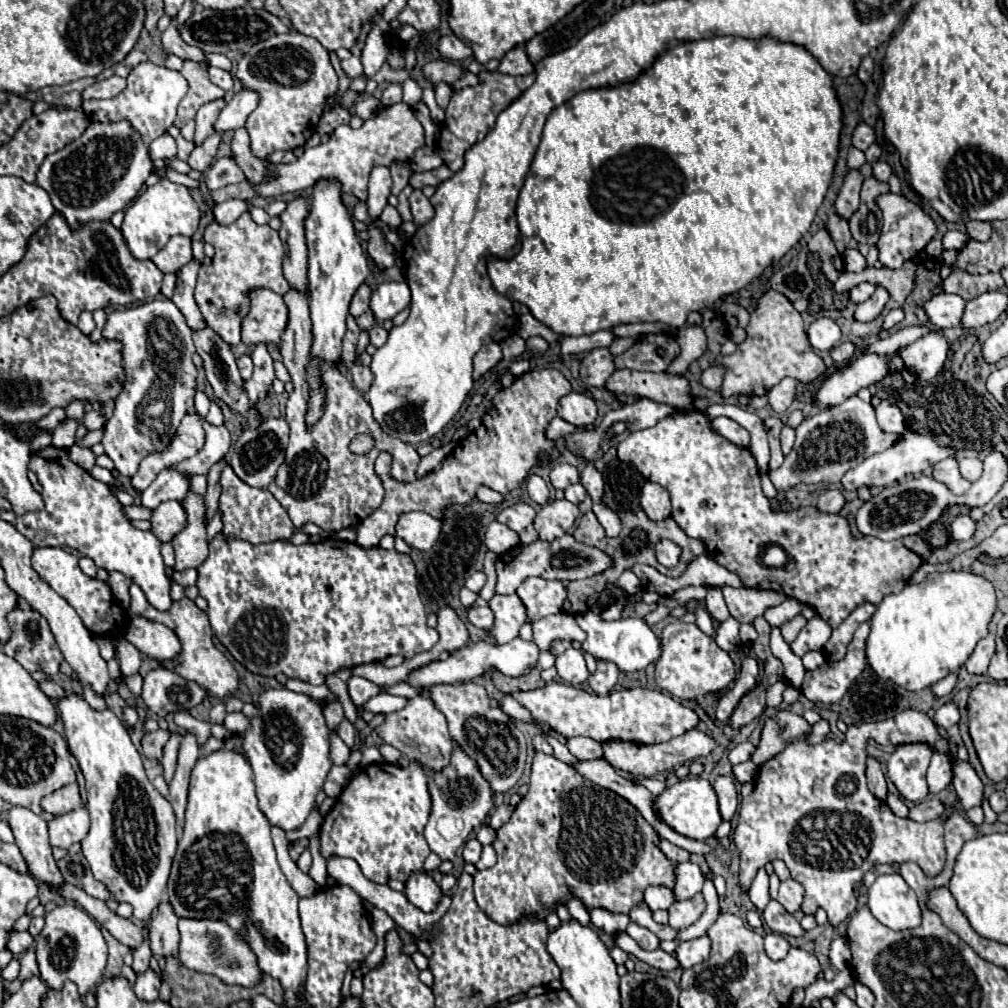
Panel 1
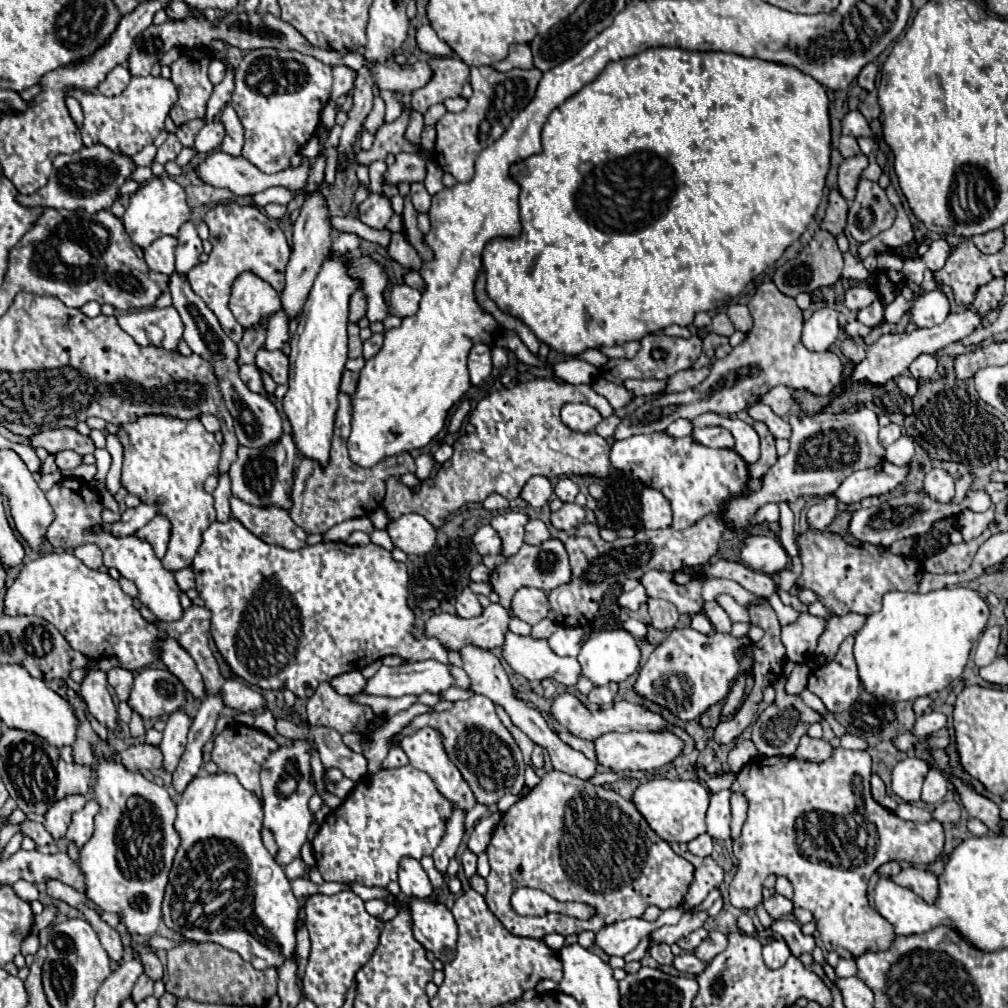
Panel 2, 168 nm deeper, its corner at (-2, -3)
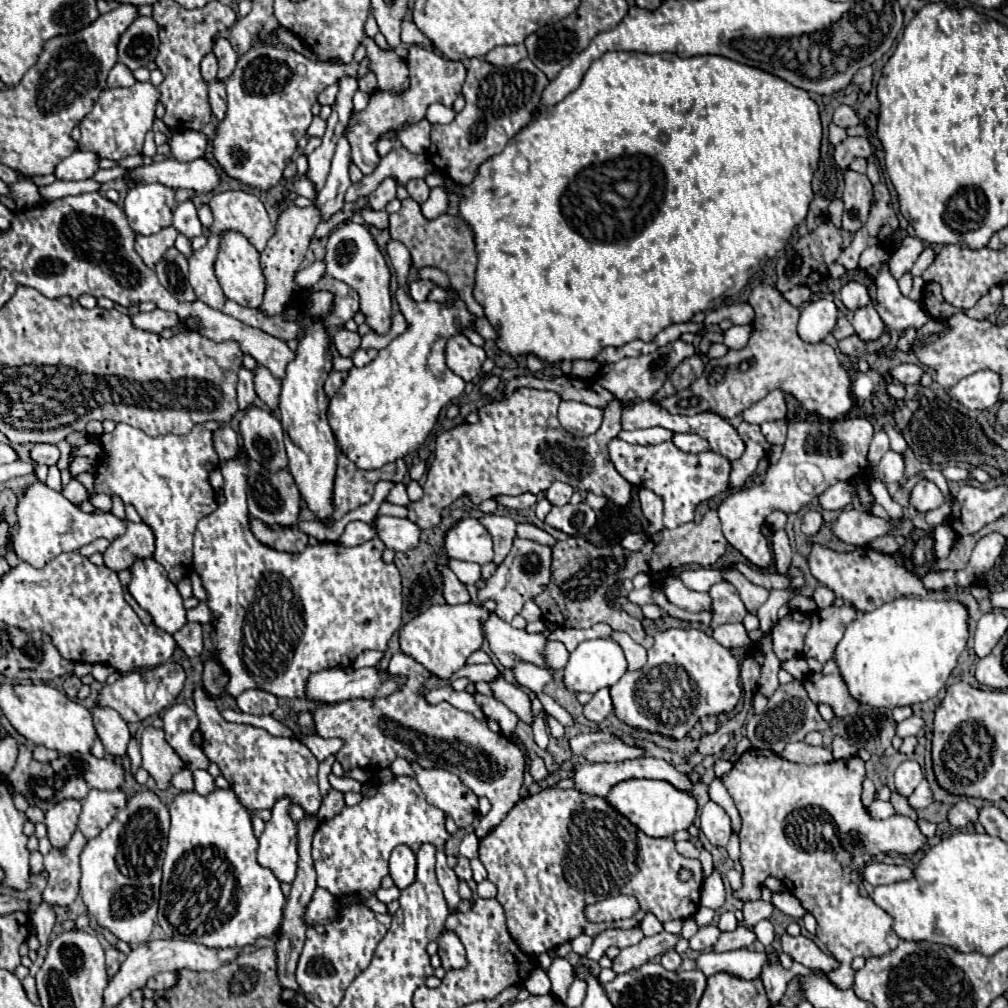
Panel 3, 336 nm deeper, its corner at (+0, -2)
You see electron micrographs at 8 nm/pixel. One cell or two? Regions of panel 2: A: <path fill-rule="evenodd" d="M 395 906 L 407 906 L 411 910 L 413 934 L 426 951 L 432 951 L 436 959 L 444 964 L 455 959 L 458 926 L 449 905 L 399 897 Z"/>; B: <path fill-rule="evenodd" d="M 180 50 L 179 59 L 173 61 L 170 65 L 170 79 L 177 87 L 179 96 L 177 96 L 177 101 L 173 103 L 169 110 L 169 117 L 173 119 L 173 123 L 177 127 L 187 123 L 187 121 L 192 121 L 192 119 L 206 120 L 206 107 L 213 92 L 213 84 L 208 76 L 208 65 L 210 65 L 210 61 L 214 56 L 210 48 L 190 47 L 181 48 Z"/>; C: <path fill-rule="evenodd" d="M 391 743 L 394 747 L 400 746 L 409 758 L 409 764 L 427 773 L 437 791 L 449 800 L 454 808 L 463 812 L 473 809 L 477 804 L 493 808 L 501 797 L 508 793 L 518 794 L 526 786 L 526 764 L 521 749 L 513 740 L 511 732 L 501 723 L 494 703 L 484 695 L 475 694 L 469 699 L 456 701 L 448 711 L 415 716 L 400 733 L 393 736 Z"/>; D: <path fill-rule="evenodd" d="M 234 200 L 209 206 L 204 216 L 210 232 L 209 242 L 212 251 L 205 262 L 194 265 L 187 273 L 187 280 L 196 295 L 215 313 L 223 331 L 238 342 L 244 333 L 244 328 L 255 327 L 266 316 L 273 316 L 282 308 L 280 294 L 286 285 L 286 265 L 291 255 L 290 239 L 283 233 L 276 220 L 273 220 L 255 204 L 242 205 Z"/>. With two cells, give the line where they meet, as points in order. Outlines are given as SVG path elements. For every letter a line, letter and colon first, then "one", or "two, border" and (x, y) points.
A: one
B: one
C: two, border (400, 745), (406, 735), (432, 727), (478, 803)
D: two, border (280, 293), (254, 272), (244, 270), (240, 273), (230, 287), (228, 308), (243, 328)

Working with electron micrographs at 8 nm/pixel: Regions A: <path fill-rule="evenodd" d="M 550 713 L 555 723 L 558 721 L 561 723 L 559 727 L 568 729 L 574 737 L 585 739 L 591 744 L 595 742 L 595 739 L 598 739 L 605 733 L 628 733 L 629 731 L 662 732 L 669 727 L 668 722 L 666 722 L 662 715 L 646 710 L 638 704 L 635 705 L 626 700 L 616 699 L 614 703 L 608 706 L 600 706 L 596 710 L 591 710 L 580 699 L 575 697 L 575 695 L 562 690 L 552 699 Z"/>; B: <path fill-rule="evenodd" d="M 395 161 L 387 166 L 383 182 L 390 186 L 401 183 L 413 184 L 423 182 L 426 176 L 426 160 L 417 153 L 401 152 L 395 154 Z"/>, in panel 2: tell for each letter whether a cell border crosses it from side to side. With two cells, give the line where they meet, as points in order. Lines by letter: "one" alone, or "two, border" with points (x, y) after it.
A: one
B: one

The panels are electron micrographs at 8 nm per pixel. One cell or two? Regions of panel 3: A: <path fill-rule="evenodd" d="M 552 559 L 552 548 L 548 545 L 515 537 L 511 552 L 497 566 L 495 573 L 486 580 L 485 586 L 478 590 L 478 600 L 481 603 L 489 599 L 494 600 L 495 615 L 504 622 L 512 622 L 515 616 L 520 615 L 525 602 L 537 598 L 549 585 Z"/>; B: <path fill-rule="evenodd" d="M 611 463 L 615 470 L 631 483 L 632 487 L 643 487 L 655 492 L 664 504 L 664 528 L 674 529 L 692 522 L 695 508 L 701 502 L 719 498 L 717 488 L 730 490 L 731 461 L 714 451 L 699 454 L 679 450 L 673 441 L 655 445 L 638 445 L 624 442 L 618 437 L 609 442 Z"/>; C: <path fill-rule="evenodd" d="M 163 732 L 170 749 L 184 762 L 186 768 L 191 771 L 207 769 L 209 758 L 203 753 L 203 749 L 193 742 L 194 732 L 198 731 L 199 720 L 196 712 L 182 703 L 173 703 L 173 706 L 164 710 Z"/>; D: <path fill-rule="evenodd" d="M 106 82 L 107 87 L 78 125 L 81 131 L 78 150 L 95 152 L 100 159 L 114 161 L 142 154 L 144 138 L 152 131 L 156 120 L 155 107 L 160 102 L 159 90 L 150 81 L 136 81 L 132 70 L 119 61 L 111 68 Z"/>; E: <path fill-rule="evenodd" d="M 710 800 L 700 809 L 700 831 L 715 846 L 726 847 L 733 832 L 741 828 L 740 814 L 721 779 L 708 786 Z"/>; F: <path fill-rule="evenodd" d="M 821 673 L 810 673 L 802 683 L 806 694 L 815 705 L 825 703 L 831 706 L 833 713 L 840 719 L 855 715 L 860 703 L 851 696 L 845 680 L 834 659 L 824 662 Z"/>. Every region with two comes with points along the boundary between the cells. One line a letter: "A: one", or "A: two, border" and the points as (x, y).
A: one
B: one
C: one
D: two, border (135, 80), (128, 86), (107, 87)
E: two, border (710, 800), (715, 801), (724, 810), (734, 831)
F: one

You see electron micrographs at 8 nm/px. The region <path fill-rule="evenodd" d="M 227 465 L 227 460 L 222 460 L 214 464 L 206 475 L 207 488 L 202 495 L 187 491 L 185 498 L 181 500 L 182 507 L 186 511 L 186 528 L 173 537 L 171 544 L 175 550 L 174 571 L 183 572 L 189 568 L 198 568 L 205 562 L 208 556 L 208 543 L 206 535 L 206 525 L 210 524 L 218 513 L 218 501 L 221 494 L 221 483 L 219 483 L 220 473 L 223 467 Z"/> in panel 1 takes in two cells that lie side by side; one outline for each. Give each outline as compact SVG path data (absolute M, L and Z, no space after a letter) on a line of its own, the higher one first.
M222 460L214 464L209 469L209 473L206 475L207 488L202 494L202 498L205 504L204 521L205 525L210 524L218 513L218 501L221 494L221 483L219 483L220 473L223 467L227 465L227 460Z
M187 491L185 498L180 502L186 511L186 528L170 540L175 550L174 571L176 572L201 566L208 556L209 543L202 495Z

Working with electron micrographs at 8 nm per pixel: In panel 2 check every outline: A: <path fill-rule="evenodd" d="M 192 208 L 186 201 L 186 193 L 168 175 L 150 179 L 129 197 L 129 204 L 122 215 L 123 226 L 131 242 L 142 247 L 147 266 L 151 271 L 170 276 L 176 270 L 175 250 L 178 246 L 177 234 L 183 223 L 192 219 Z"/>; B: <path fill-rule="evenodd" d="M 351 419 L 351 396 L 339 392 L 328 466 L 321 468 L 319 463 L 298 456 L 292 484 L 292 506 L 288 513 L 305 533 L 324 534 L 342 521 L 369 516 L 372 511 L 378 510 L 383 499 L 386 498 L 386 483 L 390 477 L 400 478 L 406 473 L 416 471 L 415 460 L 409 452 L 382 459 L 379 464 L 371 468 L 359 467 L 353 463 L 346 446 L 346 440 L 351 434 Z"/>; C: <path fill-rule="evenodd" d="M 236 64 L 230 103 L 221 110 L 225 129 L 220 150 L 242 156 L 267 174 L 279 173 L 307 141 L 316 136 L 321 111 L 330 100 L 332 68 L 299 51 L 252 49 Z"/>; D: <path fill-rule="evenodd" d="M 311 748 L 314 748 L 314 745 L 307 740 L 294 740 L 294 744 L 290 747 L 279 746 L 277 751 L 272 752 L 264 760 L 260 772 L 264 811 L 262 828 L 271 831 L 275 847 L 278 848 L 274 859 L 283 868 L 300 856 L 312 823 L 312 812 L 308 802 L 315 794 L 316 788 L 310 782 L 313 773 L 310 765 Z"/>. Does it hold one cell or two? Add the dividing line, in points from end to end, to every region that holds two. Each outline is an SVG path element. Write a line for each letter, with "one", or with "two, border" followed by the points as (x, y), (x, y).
A: two, border (176, 238), (172, 235), (163, 235), (156, 238), (143, 249)
B: one
C: two, border (229, 104), (235, 111), (243, 129), (241, 155)
D: one

